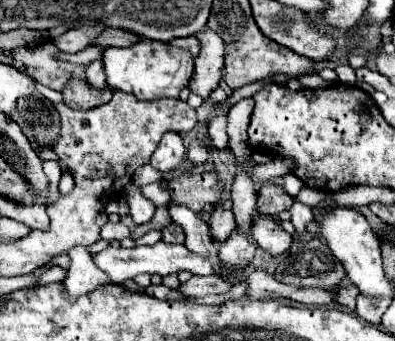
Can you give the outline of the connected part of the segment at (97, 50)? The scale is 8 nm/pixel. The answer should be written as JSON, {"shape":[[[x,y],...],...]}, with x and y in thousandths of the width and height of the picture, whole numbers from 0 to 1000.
{"shape":[[[225,135],[220,144],[192,158],[152,155],[144,170],[195,188],[223,188],[238,176],[256,176],[261,152],[263,144],[251,135]]]}

